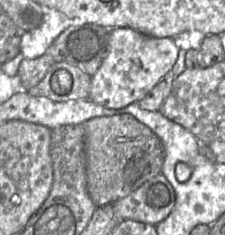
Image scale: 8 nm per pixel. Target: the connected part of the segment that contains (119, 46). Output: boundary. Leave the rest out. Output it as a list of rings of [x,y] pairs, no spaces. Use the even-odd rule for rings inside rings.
[[[132,28],[111,29],[107,49],[97,72],[91,76],[89,99],[109,109],[137,103],[164,77],[171,76],[180,48],[174,38],[158,38]]]

